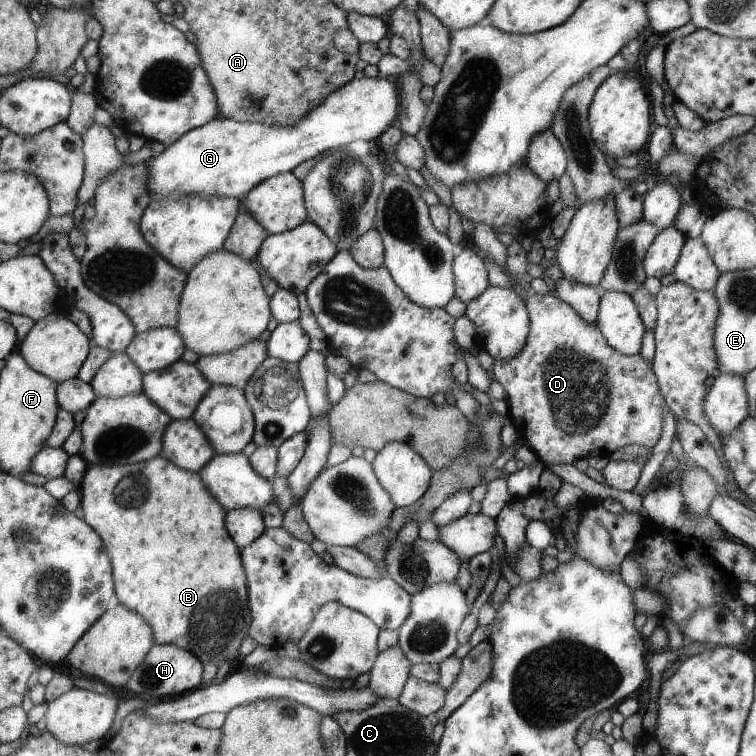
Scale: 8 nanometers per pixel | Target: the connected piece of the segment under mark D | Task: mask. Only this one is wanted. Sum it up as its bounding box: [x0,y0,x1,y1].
[489,292,665,467]

